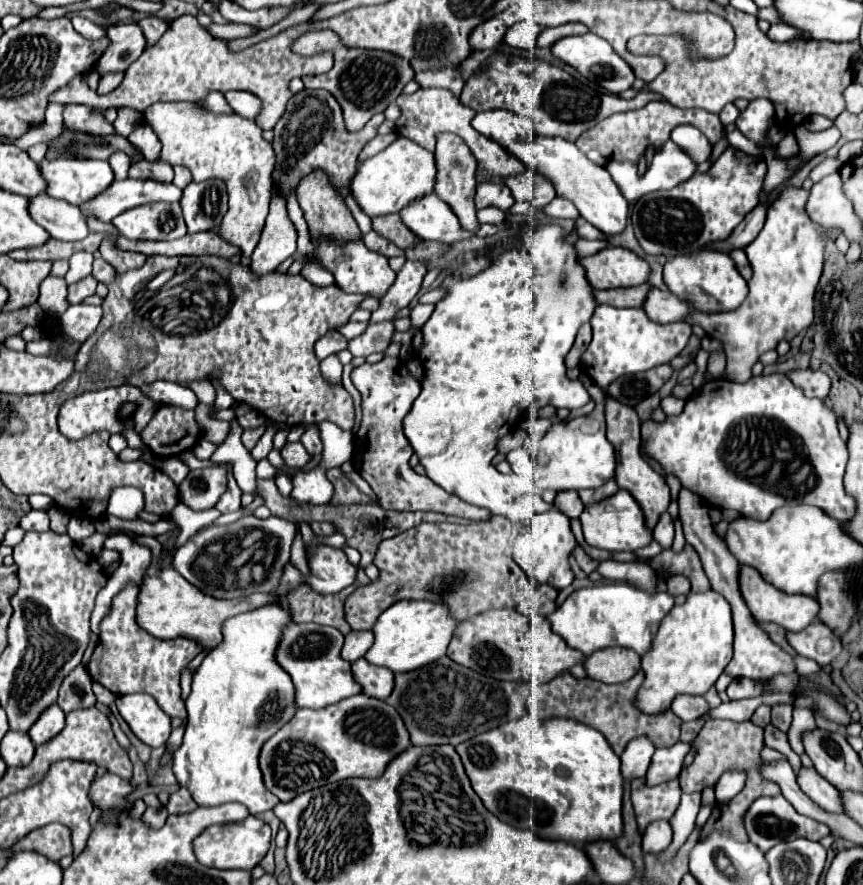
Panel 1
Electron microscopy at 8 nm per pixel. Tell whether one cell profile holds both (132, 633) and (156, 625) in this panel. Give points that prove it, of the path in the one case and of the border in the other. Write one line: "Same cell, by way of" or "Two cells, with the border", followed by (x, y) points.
Two cells, with the border (139, 589), (136, 618), (138, 624), (145, 631), (164, 640), (169, 640), (170, 638), (192, 639), (197, 641), (202, 649)

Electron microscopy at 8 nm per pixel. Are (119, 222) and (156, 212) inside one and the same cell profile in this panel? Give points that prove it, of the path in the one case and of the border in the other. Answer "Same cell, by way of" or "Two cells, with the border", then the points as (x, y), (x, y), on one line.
Same cell, by way of (142, 218)

